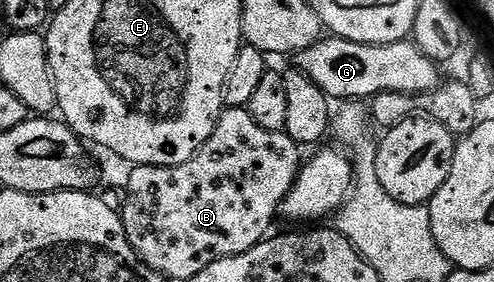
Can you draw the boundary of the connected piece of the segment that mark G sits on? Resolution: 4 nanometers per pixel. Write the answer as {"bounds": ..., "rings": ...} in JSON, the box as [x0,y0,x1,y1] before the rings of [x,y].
{"bounds":[297,35,440,103],"rings":[[[334,35],[324,36],[313,47],[297,55],[298,72],[303,73],[328,98],[340,97],[340,102],[355,103],[364,97],[370,99],[378,93],[429,93],[439,88],[440,66],[429,60],[410,40],[388,45],[362,45]]]}

